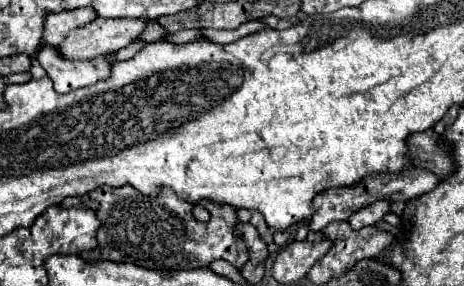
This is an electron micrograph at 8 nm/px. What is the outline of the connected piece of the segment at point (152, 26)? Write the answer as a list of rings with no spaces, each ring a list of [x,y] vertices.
[[[148,20],[144,32],[138,36],[140,42],[146,42],[146,44],[152,44],[152,42],[162,42],[166,40],[166,30],[158,24],[158,20]]]

